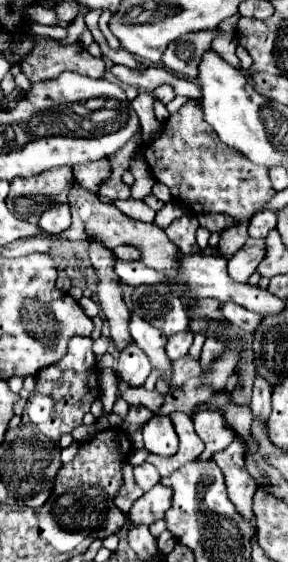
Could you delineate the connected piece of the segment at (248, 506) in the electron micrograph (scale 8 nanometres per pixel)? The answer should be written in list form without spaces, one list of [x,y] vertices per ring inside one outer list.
[[[236,437],[230,447],[214,453],[214,461],[224,473],[228,497],[234,503],[236,511],[240,511],[240,515],[244,515],[244,519],[254,525],[256,517],[252,511],[252,497],[256,493],[256,483],[244,469],[244,453],[246,449],[242,445],[242,439]]]

